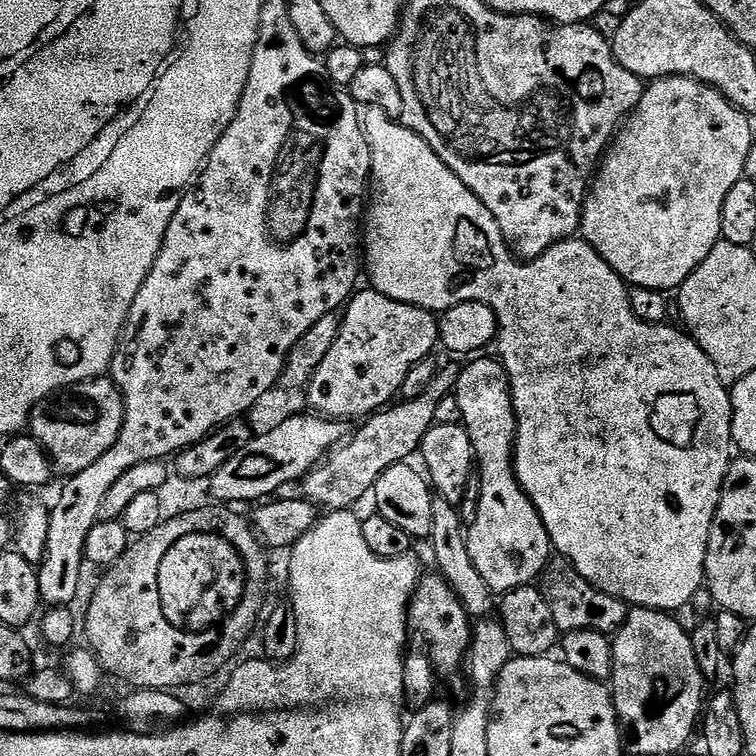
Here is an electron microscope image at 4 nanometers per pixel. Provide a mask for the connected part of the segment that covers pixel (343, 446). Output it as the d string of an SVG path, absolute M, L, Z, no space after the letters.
M441 367L435 378L413 400L401 399L379 412L372 413L363 421L356 433L336 445L302 481L303 499L328 512L342 512L355 509L356 503L376 487L378 478L390 470L390 466L411 461L420 451L422 438L436 423L434 410L442 398L453 395L460 368Z

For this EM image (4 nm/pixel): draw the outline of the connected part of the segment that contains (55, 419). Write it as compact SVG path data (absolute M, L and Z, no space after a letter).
M108 378L84 380L81 384L72 384L68 388L62 388L55 396L41 400L32 412L30 421L30 435L36 439L40 447L48 453L52 461L53 469L57 473L64 472L65 477L77 476L82 470L94 466L110 446L114 446L120 437L122 422L124 421L124 399L116 385Z

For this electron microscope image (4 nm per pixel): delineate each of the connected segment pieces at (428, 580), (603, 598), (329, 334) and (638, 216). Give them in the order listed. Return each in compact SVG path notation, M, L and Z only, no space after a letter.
M439 574L421 575L416 593L408 603L408 627L413 633L424 636L426 651L441 677L452 676L465 667L465 656L471 646L474 629L468 611L462 606L458 594L444 581Z
M563 558L549 560L544 568L544 574L538 581L540 593L546 598L550 611L554 614L554 622L560 633L574 630L594 630L605 634L615 634L622 622L626 622L630 608L623 600L606 594L595 588L578 570L574 570L572 563Z
M339 311L326 314L322 318L318 318L318 322L314 322L314 326L310 326L310 330L306 330L306 334L302 334L302 338L298 338L298 342L294 342L278 382L269 392L262 394L262 398L258 398L258 402L251 410L250 427L255 435L270 434L270 430L282 426L282 422L290 422L290 418L294 418L305 407L305 392L308 383L312 381L314 370L318 370L318 366L322 366L322 358L326 358L330 346L334 346L334 338L338 338L340 333L341 319Z
M663 76L661 80L651 81L645 87L636 111L625 119L602 157L602 163L588 189L588 196L584 199L579 235L621 276L625 284L634 288L653 288L663 293L667 293L668 288L679 289L686 282L686 278L694 274L706 254L710 254L710 250L714 250L714 246L722 239L722 206L726 202L726 194L730 194L730 189L734 187L734 182L745 179L744 167L747 166L748 155L752 152L752 124L749 117L738 111L721 92L714 90L709 84L691 80L689 76Z

